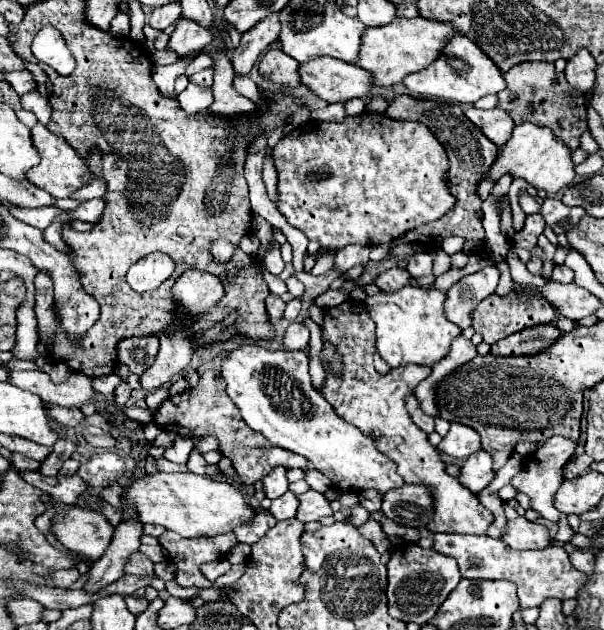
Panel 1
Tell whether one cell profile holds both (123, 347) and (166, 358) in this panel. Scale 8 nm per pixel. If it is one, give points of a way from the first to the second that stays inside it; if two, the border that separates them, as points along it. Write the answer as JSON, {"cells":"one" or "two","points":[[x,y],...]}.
{"cells":"two","points":[[139,376],[142,375],[142,372],[145,372],[146,368],[153,366],[154,360],[156,359],[160,347],[160,339],[158,338],[158,336]]}

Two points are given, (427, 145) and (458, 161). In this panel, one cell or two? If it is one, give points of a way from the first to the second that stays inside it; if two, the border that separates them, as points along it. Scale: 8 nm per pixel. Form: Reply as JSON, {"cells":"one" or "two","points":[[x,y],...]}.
{"cells":"two","points":[[396,121],[416,121],[426,125],[445,148],[449,162],[449,168],[446,168],[445,179],[448,190],[453,194],[455,201]]}

